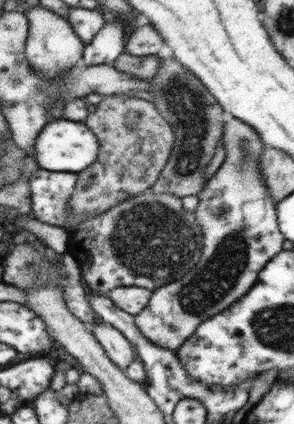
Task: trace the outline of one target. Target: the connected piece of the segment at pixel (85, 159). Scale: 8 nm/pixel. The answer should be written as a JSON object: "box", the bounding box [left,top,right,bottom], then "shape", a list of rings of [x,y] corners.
{"box":[34,119,100,173],"shape":[[[61,119],[49,121],[44,129],[40,130],[34,144],[34,157],[40,168],[44,170],[78,173],[98,160],[98,150],[100,150],[100,141],[86,124]]]}

